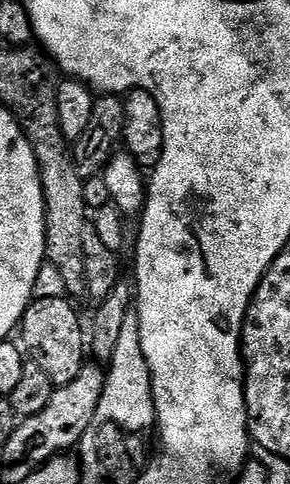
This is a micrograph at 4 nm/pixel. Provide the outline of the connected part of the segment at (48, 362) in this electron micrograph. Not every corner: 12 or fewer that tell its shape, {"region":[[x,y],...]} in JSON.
{"region":[[34,298],[20,342],[54,388],[87,365],[87,335],[65,299]]}

